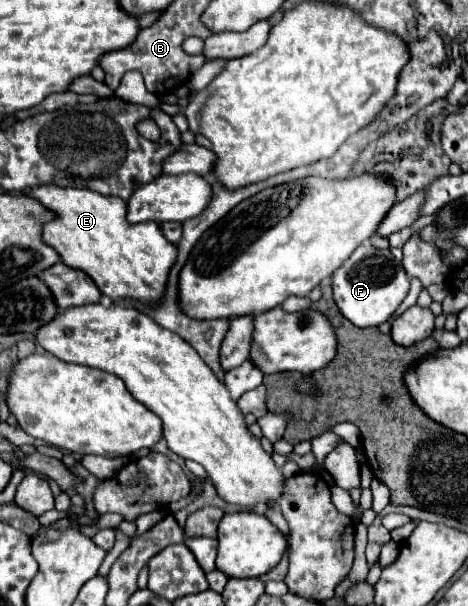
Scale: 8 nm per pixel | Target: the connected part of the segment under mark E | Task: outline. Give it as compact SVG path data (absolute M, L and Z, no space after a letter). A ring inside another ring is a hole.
M47 184L33 188L29 196L57 214L57 220L45 224L43 240L59 252L61 262L69 268L87 272L101 294L109 296L113 302L133 298L149 308L159 304L165 294L169 270L177 260L177 246L161 234L159 222L151 220L145 224L129 224L125 220L125 200L101 196L85 188Z

